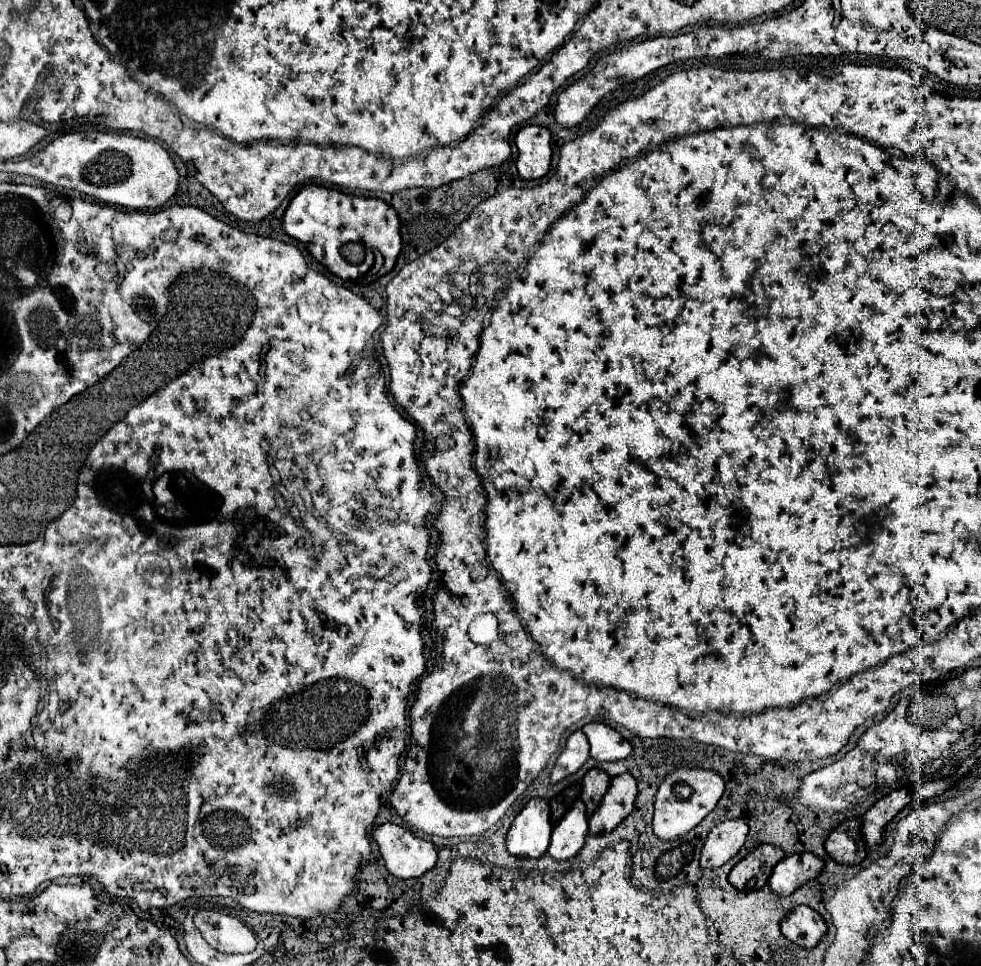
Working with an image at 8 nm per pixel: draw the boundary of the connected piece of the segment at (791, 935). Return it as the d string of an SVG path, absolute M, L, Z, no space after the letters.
M794 906L794 910L782 920L780 930L790 942L802 948L814 948L826 934L826 922L810 906Z

